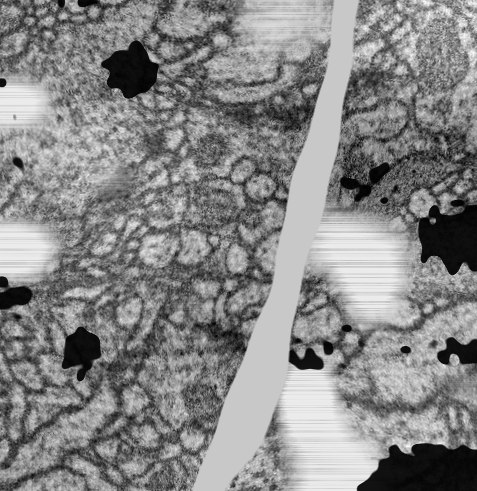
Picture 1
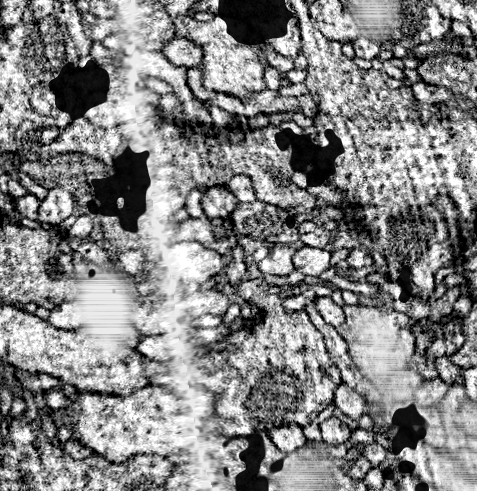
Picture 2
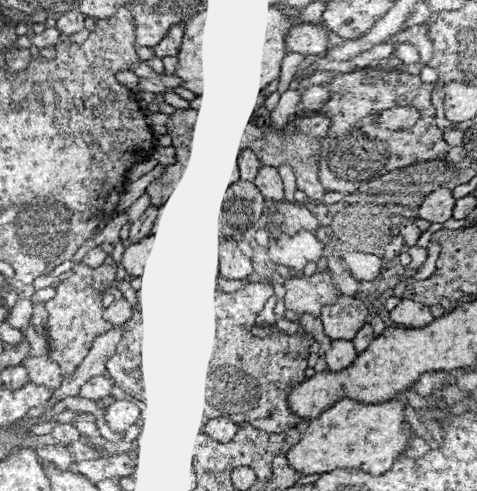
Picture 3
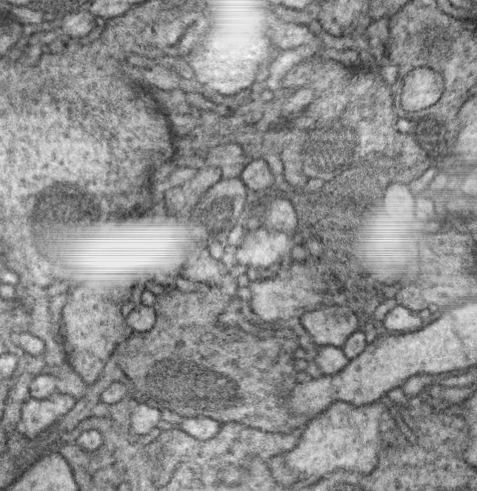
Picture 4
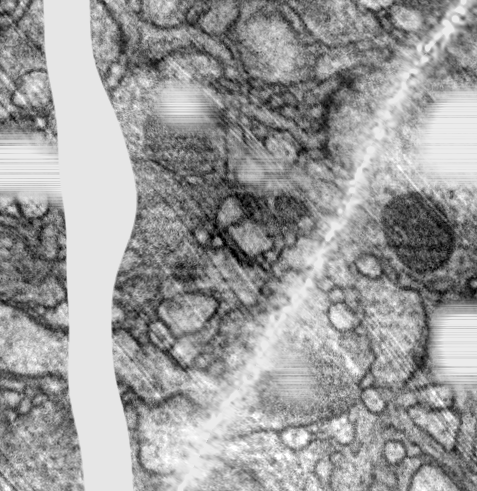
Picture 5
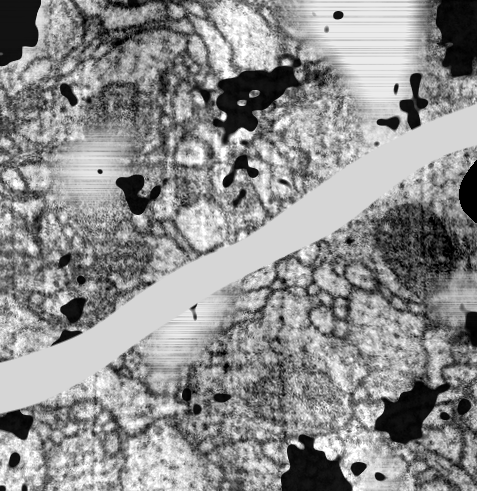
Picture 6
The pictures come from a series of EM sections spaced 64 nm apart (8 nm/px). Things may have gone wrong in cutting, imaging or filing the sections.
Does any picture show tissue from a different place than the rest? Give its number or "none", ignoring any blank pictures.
none

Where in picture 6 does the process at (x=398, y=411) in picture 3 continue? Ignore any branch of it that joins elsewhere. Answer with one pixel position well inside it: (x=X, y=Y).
(x=157, y=460)

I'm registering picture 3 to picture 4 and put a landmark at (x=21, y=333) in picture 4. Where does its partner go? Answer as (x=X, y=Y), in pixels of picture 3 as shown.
(x=2, y=325)

